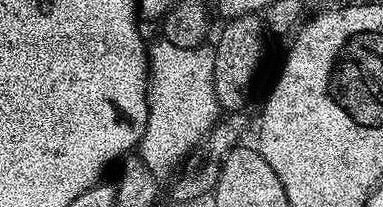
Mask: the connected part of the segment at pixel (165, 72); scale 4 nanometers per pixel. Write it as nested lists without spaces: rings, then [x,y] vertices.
[[[157,39],[156,44],[148,47],[148,120],[138,154],[153,175],[163,177],[171,176],[205,139],[208,130],[221,118],[222,108],[214,93],[215,46],[182,49],[182,45],[174,45],[169,39]]]

